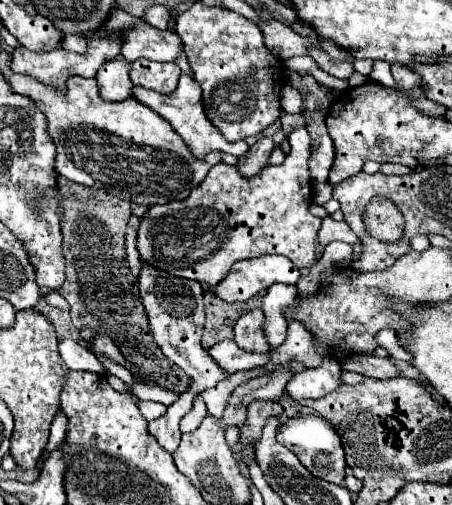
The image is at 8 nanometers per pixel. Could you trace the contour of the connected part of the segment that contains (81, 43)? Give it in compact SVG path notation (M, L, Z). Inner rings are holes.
M65 35L62 39L63 48L83 54L87 50L87 40L79 36Z

